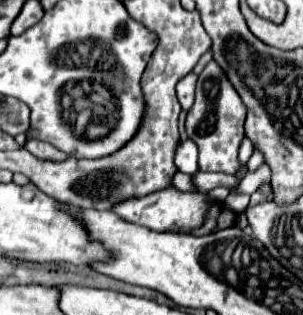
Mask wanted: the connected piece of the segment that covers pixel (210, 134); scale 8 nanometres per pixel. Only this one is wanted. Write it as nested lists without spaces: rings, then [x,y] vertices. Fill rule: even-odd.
[[[210,61],[206,69],[200,73],[196,87],[196,101],[186,117],[186,133],[198,145],[198,169],[200,171],[216,171],[234,175],[240,167],[238,163],[238,147],[244,139],[244,117],[246,107],[240,101],[236,89],[232,89],[224,71]]]

